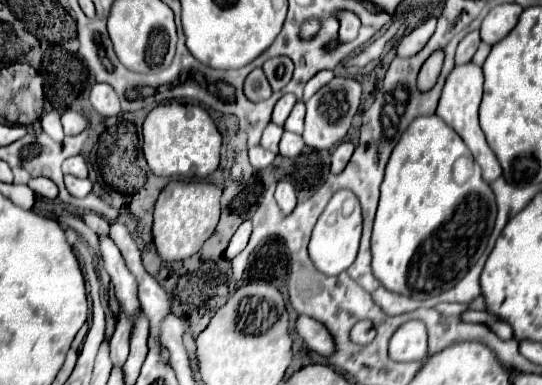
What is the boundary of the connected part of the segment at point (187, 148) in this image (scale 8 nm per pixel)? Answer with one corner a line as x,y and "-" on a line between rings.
158,105
152,109
142,127
142,153
156,177
204,179
218,169
222,137
212,117
200,105

